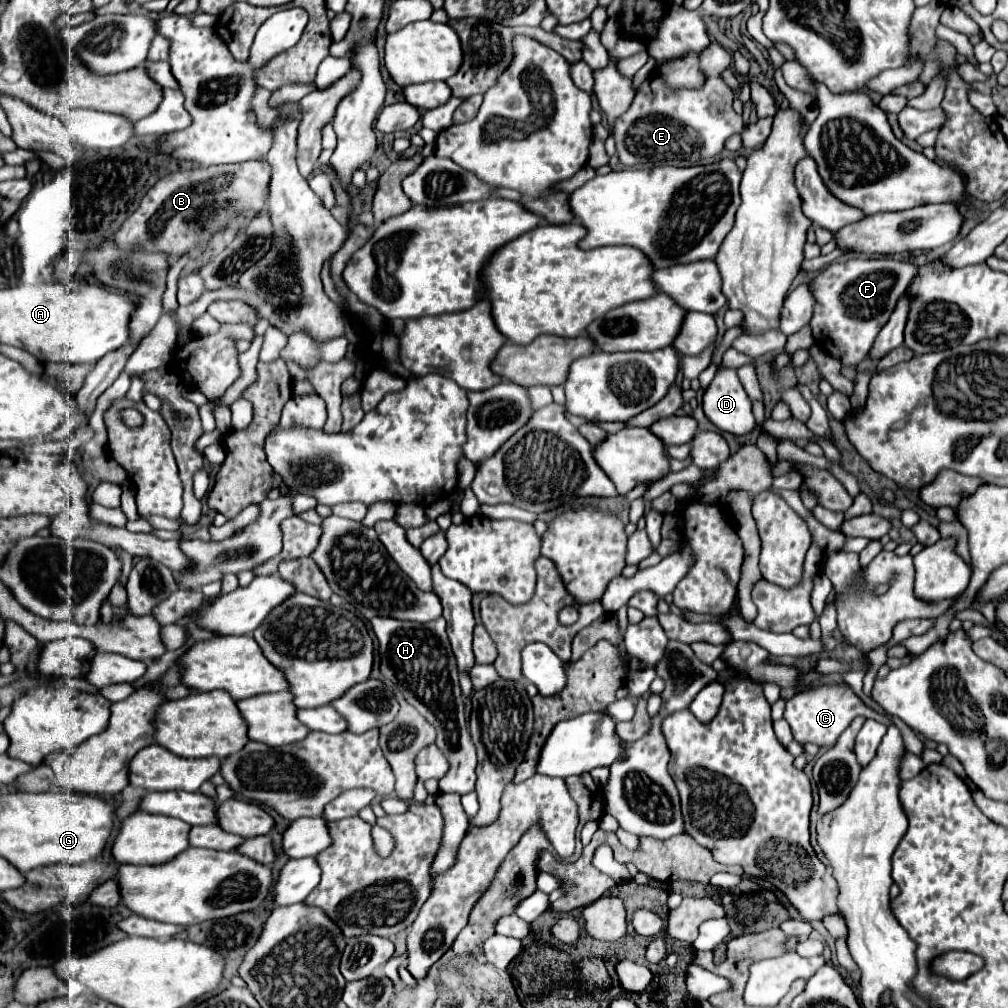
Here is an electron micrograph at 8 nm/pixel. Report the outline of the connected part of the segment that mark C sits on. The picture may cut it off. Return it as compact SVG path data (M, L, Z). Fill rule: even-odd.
M823 685L817 689L801 691L793 699L789 699L787 707L785 707L785 719L791 725L795 741L799 741L801 745L815 743L819 747L831 747L857 716L891 725L891 721L887 721L885 717L881 717L879 713L869 709L847 685Z

